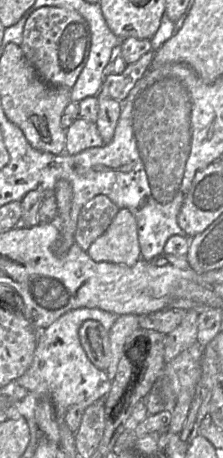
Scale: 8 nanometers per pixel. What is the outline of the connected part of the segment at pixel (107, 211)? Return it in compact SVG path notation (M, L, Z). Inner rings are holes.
M97 195L81 209L74 235L75 243L85 252L109 227L119 208L105 195Z

